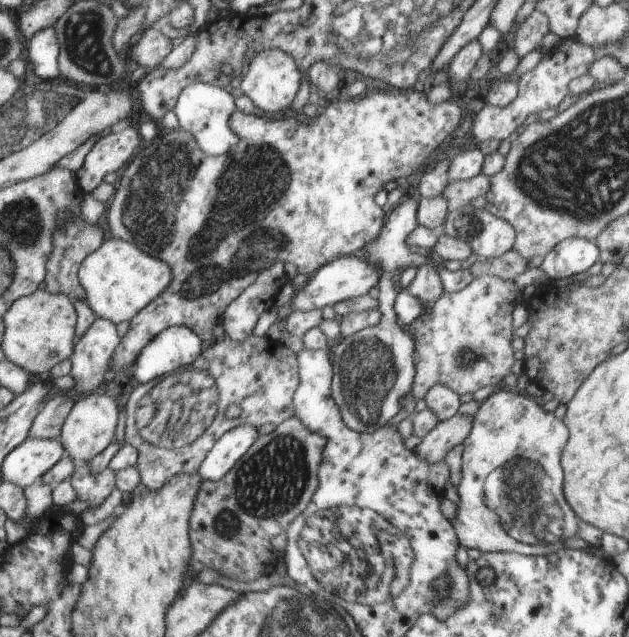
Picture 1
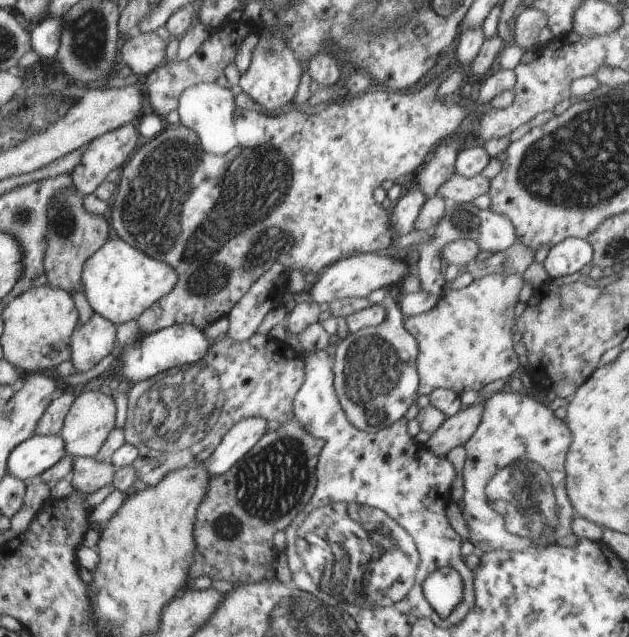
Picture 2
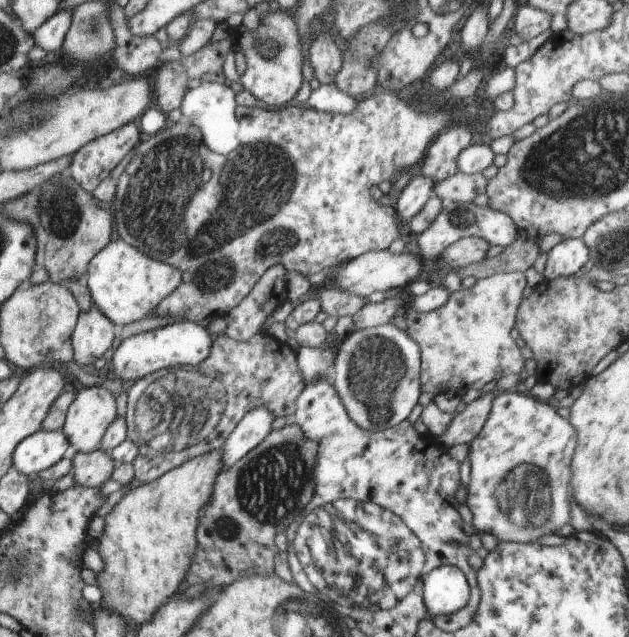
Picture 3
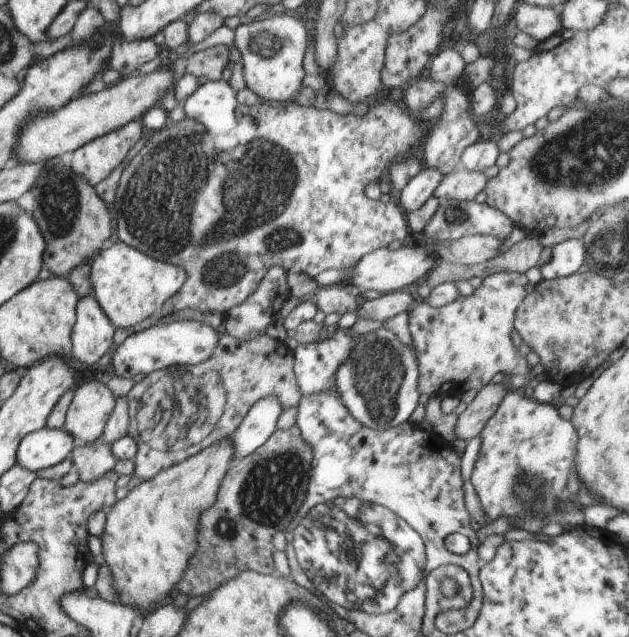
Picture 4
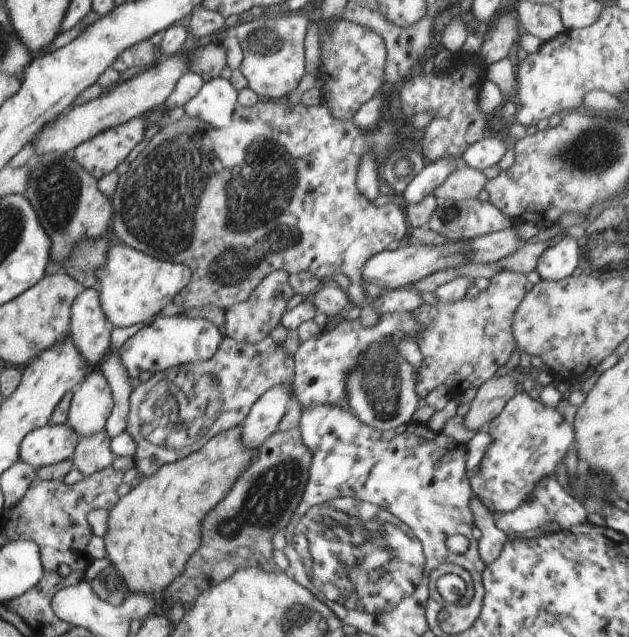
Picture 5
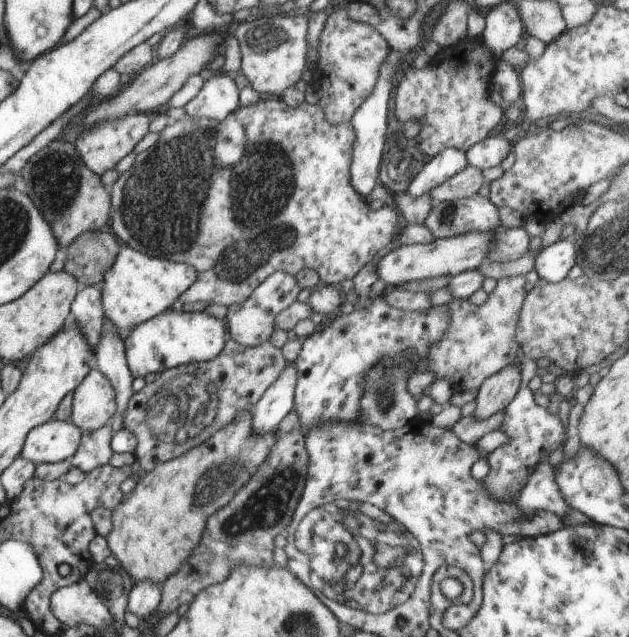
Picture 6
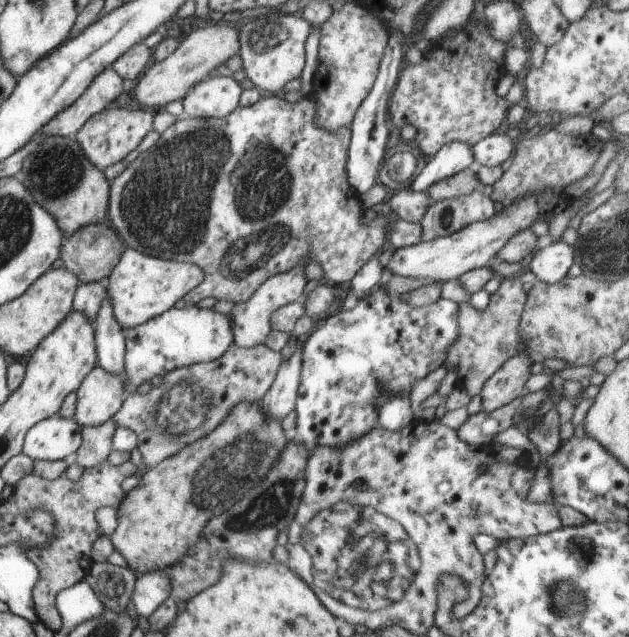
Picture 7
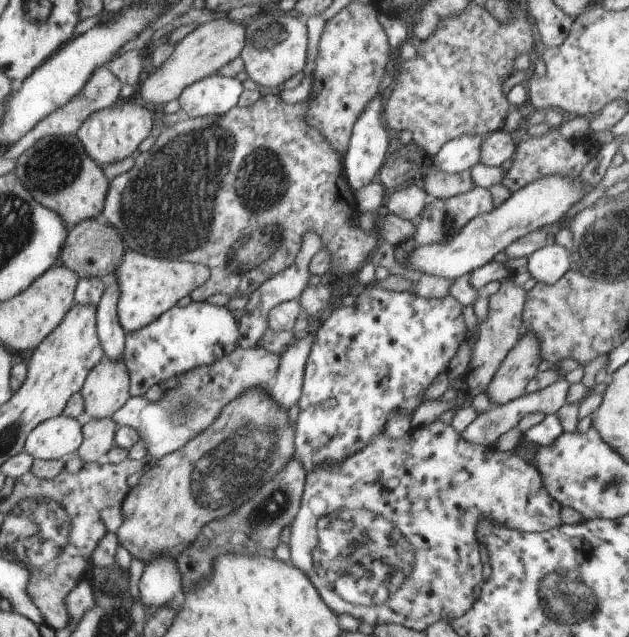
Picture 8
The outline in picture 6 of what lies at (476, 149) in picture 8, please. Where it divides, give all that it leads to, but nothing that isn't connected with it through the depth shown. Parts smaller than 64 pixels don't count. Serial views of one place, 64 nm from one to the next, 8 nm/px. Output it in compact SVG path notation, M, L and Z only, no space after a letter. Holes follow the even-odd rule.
M454 147L441 150L436 156L426 159L423 168L409 179L408 192L418 198L467 166L467 156L463 150Z

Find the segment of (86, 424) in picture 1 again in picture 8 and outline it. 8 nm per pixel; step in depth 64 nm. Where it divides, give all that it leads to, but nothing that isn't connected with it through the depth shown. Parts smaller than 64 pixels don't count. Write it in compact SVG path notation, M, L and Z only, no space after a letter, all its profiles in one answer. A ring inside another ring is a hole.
M103 358L86 377L85 383L83 384L81 393L85 402L85 412L81 420L87 421L88 419L99 419L104 417L111 417L130 397L130 385L131 378L126 366L125 361L122 359L106 359Z

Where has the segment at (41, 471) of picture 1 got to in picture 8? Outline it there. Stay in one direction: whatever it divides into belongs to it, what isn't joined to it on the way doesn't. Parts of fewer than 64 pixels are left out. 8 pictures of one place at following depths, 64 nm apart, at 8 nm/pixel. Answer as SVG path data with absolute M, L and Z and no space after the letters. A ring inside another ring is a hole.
M64 414L49 418L29 434L24 451L34 459L62 459L82 444L82 427L81 419Z

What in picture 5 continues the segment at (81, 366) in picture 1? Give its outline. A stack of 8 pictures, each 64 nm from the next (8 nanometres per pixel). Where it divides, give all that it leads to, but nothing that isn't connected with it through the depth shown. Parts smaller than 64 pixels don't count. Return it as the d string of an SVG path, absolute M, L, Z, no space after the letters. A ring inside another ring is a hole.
M82 288L71 306L69 332L88 365L98 365L108 350L111 331L112 326L102 310L97 288Z

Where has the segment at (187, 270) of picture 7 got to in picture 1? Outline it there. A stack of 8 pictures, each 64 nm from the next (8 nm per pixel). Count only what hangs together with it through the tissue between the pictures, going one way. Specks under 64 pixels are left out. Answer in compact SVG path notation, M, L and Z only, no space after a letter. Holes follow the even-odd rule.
M116 237L104 241L82 261L78 276L95 316L111 320L115 325L130 322L147 304L158 298L173 279L167 262Z

